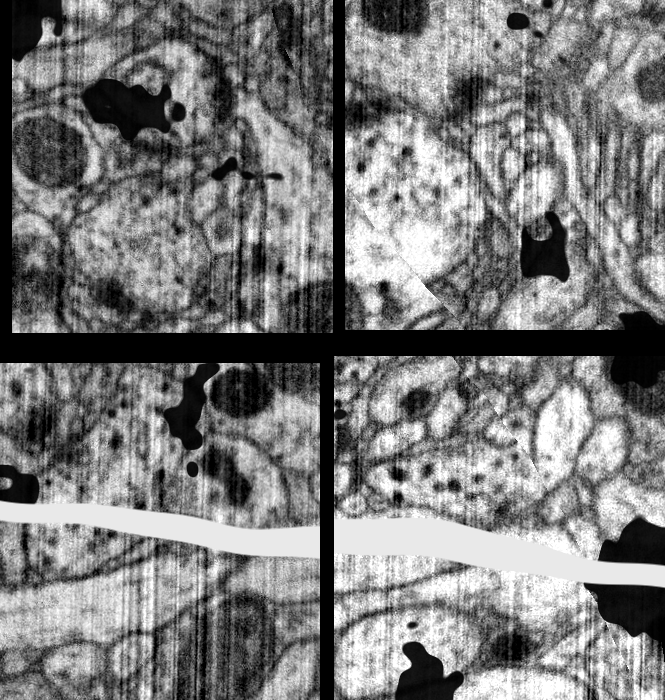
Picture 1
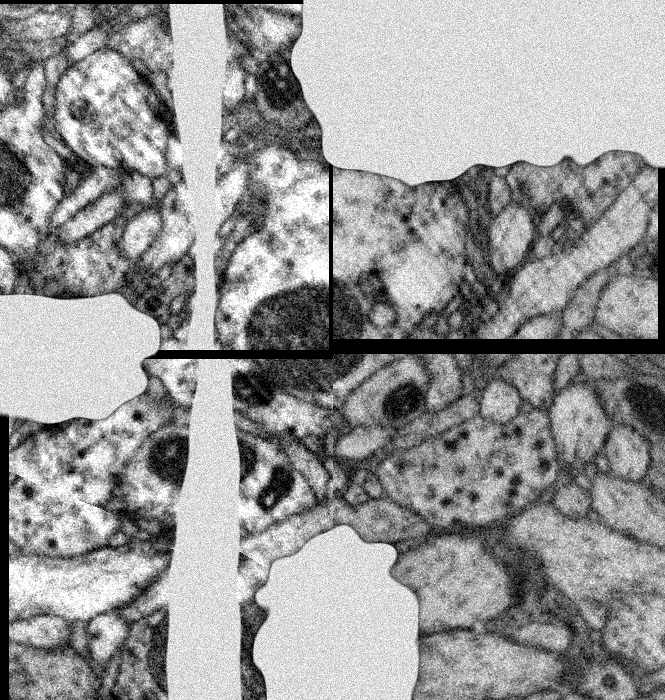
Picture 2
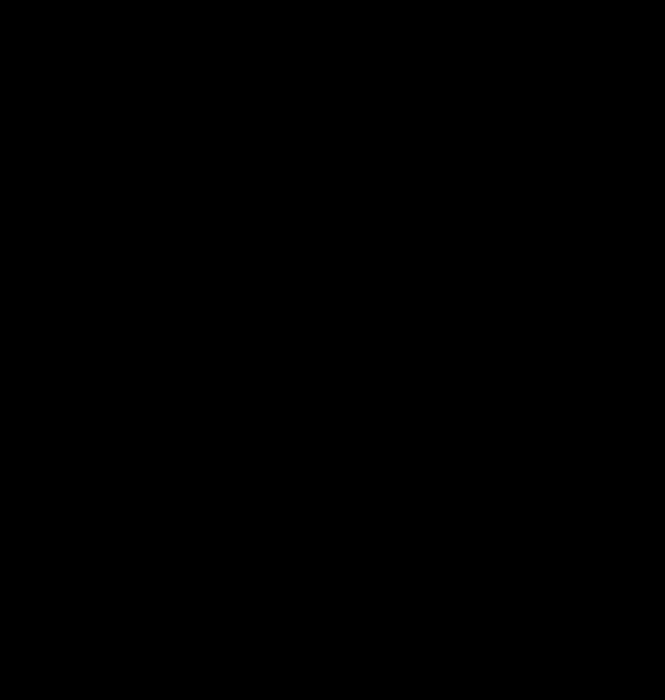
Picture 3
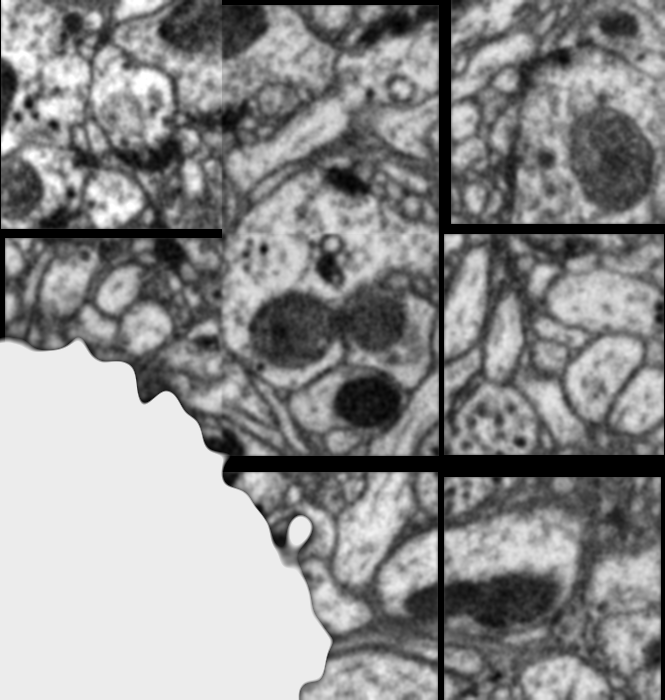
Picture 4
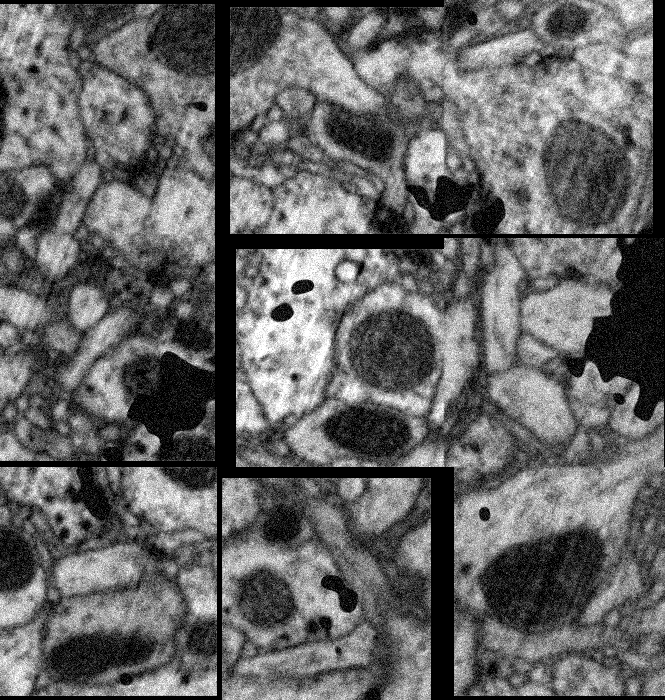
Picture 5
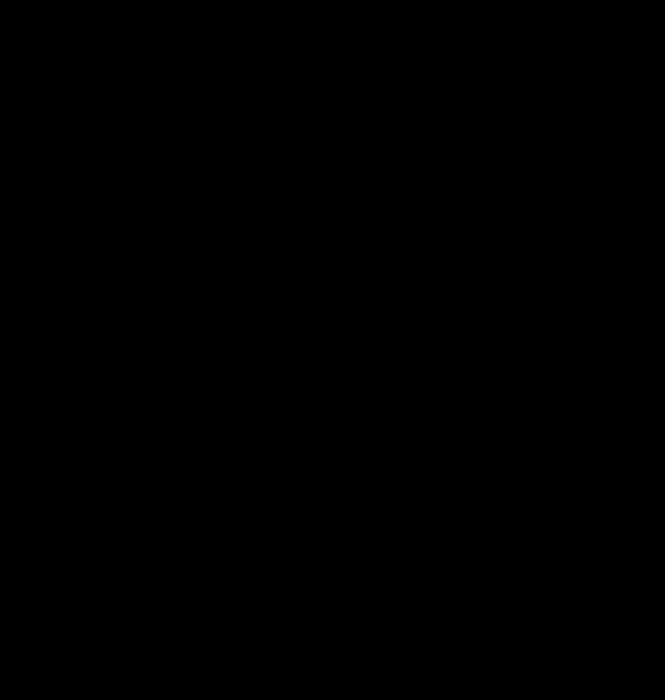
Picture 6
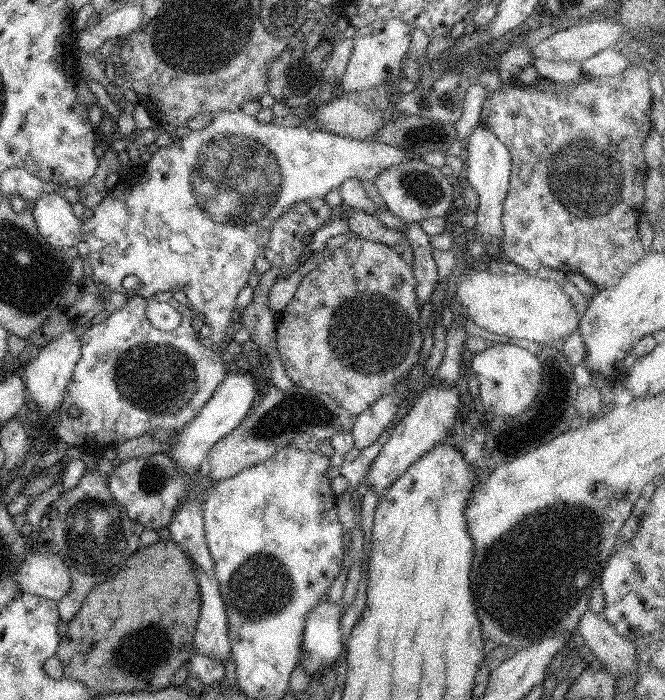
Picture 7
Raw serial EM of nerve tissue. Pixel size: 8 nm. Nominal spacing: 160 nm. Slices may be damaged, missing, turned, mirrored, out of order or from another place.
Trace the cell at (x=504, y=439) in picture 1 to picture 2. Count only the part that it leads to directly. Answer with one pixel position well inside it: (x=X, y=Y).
(x=500, y=403)

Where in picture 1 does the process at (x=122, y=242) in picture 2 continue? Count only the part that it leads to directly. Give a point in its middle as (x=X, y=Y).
(x=206, y=197)

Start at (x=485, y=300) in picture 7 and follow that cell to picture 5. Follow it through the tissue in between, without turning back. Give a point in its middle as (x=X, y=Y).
(x=572, y=316)

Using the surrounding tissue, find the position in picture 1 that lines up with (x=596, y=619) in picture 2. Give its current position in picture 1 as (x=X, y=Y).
(x=586, y=646)

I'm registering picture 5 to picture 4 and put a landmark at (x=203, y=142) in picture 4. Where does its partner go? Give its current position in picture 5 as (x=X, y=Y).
(x=196, y=151)

